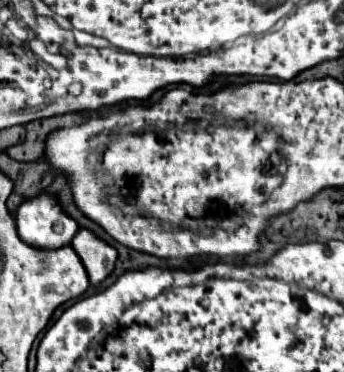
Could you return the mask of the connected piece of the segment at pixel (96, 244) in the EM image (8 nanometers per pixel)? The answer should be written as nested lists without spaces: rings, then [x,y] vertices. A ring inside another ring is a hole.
[[[84,227],[78,229],[78,233],[72,239],[72,247],[80,255],[92,285],[98,285],[112,273],[118,251],[100,237],[96,237],[92,231]]]

